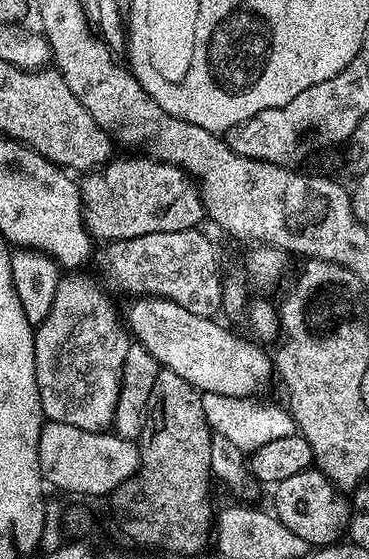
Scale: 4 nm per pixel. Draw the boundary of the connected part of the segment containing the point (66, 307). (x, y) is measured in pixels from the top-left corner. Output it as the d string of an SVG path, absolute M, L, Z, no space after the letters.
M68 274L61 279L54 294L54 306L50 306L50 314L46 314L46 318L34 332L34 366L38 394L48 420L66 422L70 426L78 426L91 432L103 432L111 425L120 393L120 328L122 332L121 321L120 324L116 321L116 312L112 309L111 302L90 281L83 280L80 274Z

